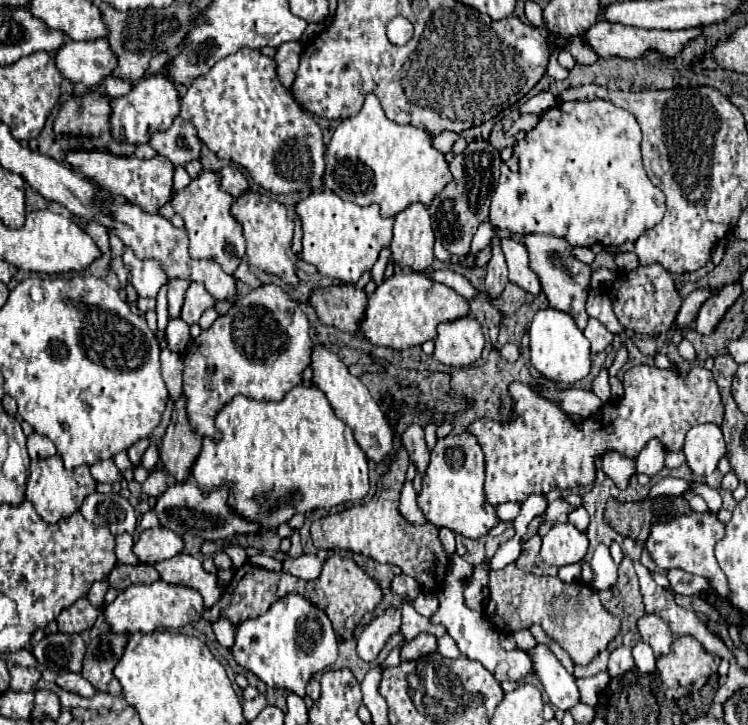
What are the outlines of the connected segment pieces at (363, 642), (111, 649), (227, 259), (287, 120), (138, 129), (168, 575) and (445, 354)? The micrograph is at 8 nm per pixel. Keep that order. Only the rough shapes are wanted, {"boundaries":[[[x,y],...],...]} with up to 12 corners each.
{"boundaries":[[[401,607],[375,617],[357,639],[357,655],[373,661],[401,631]],[[109,631],[87,645],[81,675],[97,691],[121,695],[113,675],[127,635]],[[213,171],[171,199],[193,259],[229,275],[245,255],[233,197]],[[239,49],[181,117],[273,195],[323,185],[321,129]],[[139,79],[111,99],[117,143],[149,143],[179,115],[175,85]],[[181,553],[155,567],[161,581],[197,589],[211,609],[221,597],[215,573]],[[439,323],[433,357],[465,367],[481,357],[481,325]]]}

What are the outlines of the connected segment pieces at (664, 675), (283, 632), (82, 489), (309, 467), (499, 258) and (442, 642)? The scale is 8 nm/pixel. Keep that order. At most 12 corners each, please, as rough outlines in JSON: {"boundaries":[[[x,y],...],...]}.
{"boundaries":[[[677,637],[657,659],[667,699],[717,673],[721,657],[693,637]],[[287,595],[235,627],[233,659],[305,697],[337,659],[327,615]],[[31,461],[25,499],[57,523],[95,491],[89,467]],[[315,385],[235,395],[191,479],[263,529],[361,501],[365,453]],[[491,239],[493,257],[487,265],[485,287],[499,299],[507,285],[507,265],[499,239]],[[449,635],[437,639],[437,651],[451,659],[461,657]]]}

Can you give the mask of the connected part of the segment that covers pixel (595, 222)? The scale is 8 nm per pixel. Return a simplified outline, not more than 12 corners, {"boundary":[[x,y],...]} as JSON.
{"boundary":[[547,109],[489,223],[577,247],[665,215],[633,113]]}

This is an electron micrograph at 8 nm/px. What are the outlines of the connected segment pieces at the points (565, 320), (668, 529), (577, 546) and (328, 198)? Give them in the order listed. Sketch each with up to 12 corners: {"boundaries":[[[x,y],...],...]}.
{"boundaries":[[[539,309],[531,365],[575,383],[591,369],[589,341],[571,315]],[[715,513],[653,523],[645,549],[661,569],[707,577],[729,597],[713,547]],[[559,523],[543,537],[541,559],[563,567],[587,553],[585,533]],[[333,191],[297,201],[299,257],[357,283],[393,219]]]}

